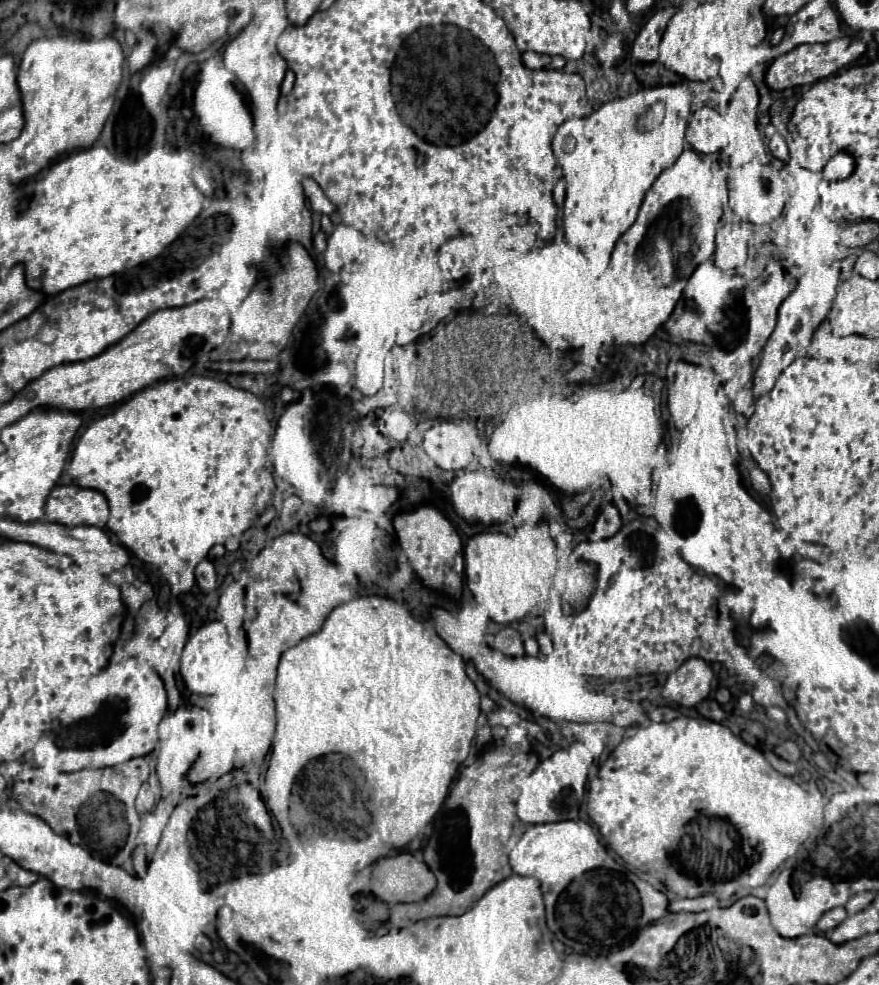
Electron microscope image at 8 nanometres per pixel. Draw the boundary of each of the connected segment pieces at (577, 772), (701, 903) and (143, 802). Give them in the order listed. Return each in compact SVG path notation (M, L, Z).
M573 742L567 748L553 752L549 758L541 760L539 766L533 770L531 784L521 792L517 802L517 814L525 824L543 824L543 822L557 822L557 820L575 820L579 816L579 808L585 796L585 784L589 776L591 754L585 750L583 744Z
M699 896L699 898L693 898L693 900L673 900L669 902L669 910L673 914L681 914L681 912L703 912L703 910L709 910L717 904L715 898L711 896Z
M145 782L143 788L141 788L141 792L139 792L139 798L137 798L137 810L139 810L139 812L149 812L149 810L153 808L153 804L155 804L153 792L151 792L149 784Z

